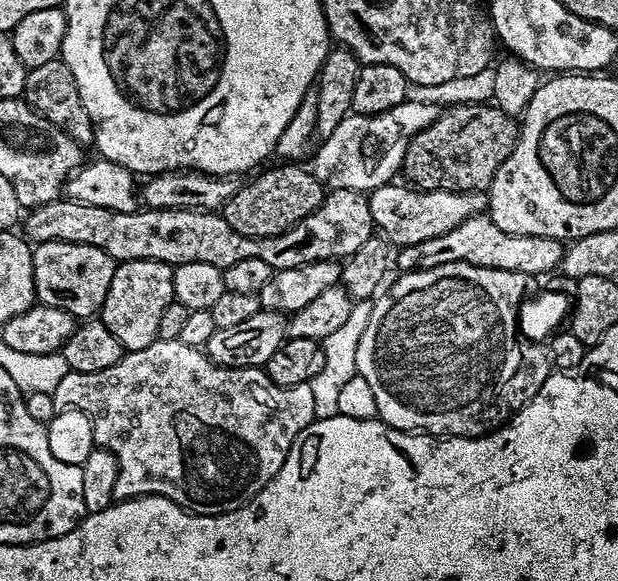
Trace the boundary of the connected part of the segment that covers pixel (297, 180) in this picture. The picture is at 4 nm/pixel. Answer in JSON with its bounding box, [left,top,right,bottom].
[221,161,325,239]

